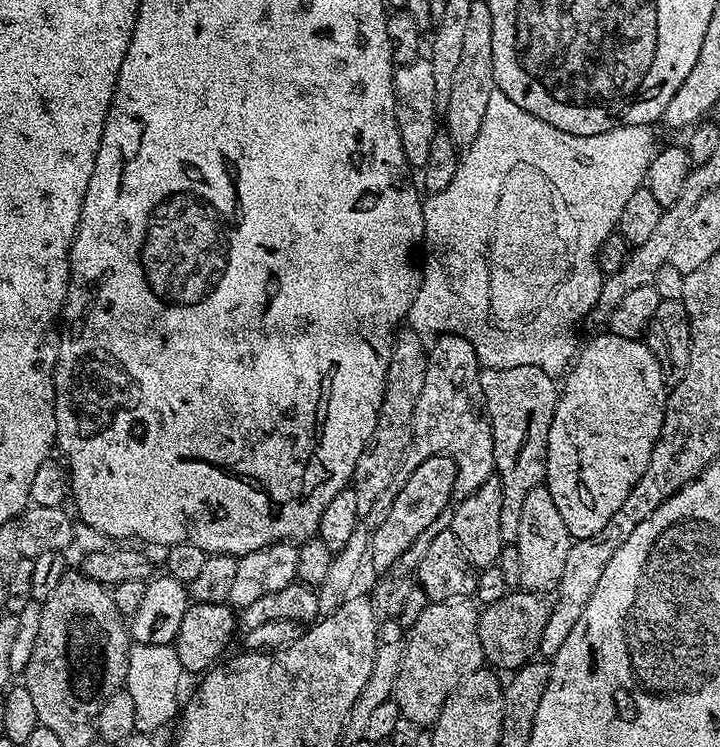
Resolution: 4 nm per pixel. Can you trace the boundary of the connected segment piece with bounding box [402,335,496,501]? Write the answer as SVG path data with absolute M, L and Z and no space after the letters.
M456 335L436 337L428 352L426 382L422 382L422 394L418 394L418 406L412 419L412 444L406 450L402 465L403 471L410 473L431 456L452 456L457 464L453 490L457 501L474 494L482 482L490 479L496 466L492 427L486 419L486 401L482 394L481 371L474 346L466 338Z

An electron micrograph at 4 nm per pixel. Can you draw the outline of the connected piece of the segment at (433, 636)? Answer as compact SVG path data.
M472 598L433 600L407 629L408 640L406 639L402 666L398 670L398 682L392 691L401 717L407 723L409 720L412 724L425 724L425 726L435 724L438 714L442 714L442 706L446 706L446 698L450 698L458 682L462 682L466 674L474 674L474 670L485 667L482 638L478 634L480 614L481 609L477 601Z

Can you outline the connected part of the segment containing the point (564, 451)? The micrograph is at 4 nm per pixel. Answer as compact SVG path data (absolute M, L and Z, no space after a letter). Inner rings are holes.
M611 334L596 336L585 348L583 345L579 349L578 355L574 360L574 367L567 373L567 376L568 385L565 388L563 385L559 389L554 418L550 422L550 430L552 432L548 436L548 453L546 454L544 479L546 487L550 490L550 498L554 498L554 506L558 506L558 514L562 514L562 522L566 522L566 530L572 535L573 540L581 540L598 534L598 530L602 530L602 526L606 526L606 522L610 522L610 518L614 518L614 514L618 514L622 502L626 502L630 490L634 490L638 478L646 470L656 445L656 439L660 436L660 431L662 430L664 403L668 400L668 392L666 391L666 381L662 374L662 366L658 366L654 354L643 339L631 340L630 338L622 338Z

